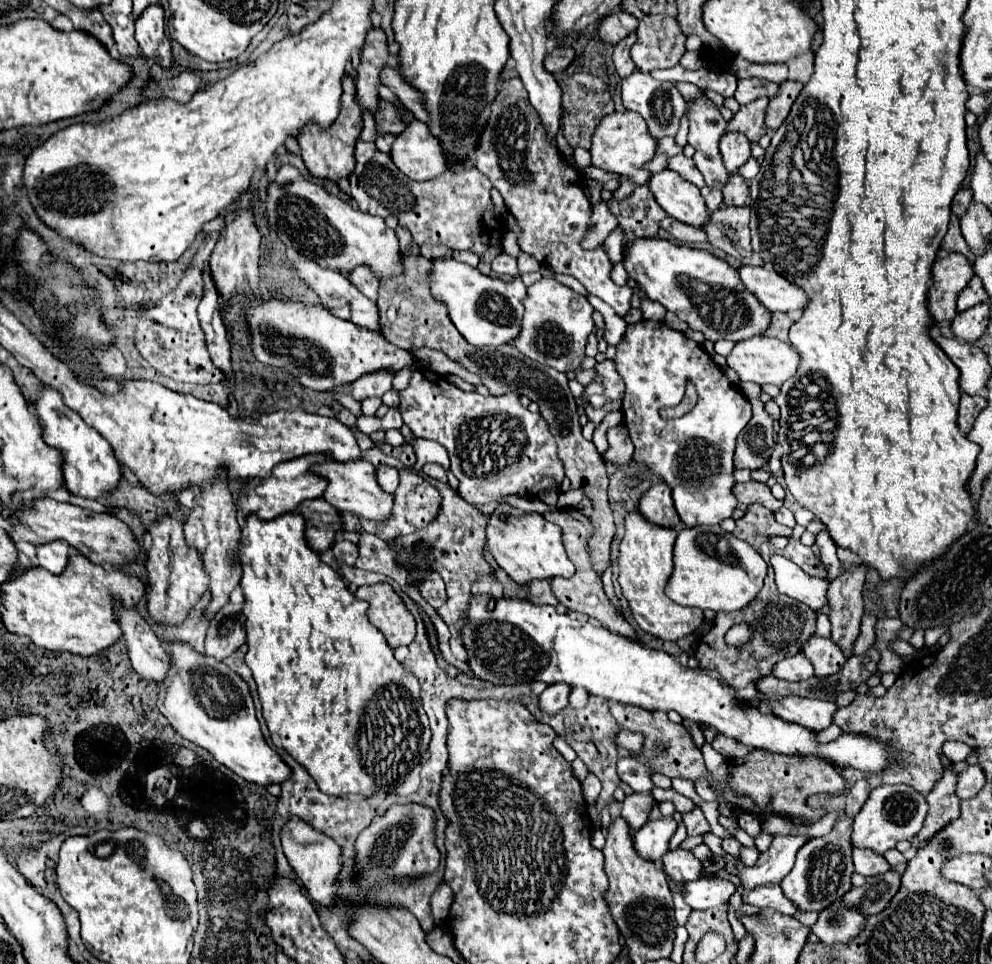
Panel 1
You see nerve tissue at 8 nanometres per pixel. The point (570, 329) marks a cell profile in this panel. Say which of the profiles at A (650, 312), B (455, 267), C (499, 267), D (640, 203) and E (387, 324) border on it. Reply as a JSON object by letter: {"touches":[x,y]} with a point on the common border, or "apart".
{"A":"apart","B":{"touches":[523,315]},"C":"apart","D":"apart","E":{"touches":[535,360]}}

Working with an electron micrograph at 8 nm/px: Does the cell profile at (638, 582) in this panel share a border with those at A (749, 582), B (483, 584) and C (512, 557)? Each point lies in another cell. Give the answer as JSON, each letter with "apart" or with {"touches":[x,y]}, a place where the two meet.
{"A":{"touches":[670,577]},"B":"apart","C":"apart"}

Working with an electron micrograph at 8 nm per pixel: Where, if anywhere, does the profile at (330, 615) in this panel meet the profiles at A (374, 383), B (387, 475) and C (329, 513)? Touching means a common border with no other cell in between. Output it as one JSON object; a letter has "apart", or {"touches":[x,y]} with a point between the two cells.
{"A":"apart","B":"apart","C":{"touches":[303,533]}}

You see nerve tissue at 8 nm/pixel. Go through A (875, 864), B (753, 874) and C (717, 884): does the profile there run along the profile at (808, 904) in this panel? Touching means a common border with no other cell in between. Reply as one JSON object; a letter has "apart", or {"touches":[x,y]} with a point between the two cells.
{"A":{"touches":[851,859]},"B":{"touches":[794,861]},"C":"apart"}

